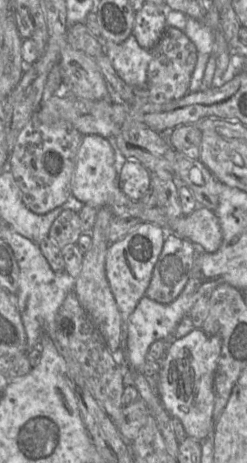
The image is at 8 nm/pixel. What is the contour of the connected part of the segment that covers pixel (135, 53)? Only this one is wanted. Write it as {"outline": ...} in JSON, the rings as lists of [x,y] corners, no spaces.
{"outline":[[[133,33],[122,43],[103,42],[104,52],[119,77],[136,91],[144,91],[151,51],[141,47]]]}

